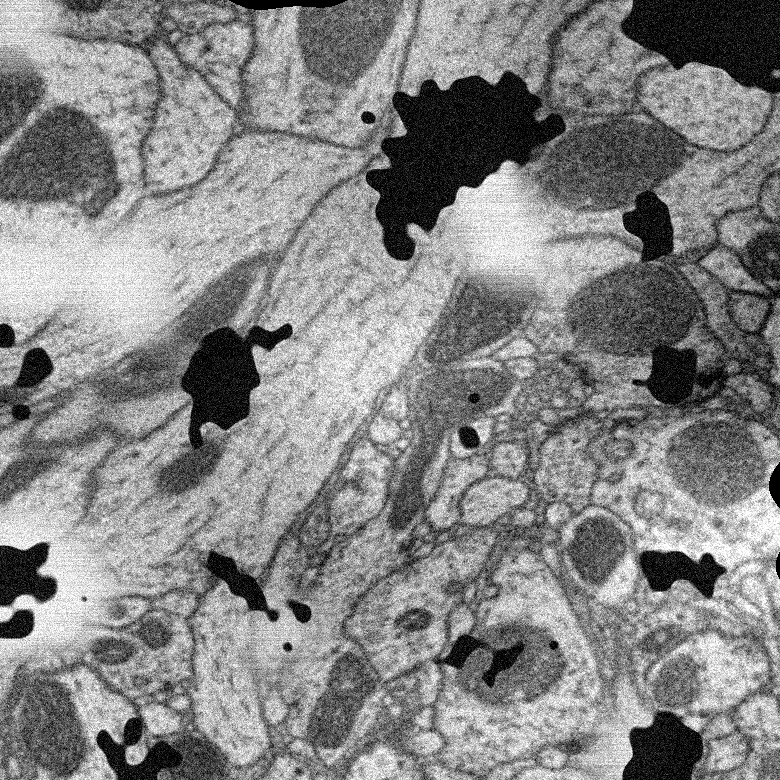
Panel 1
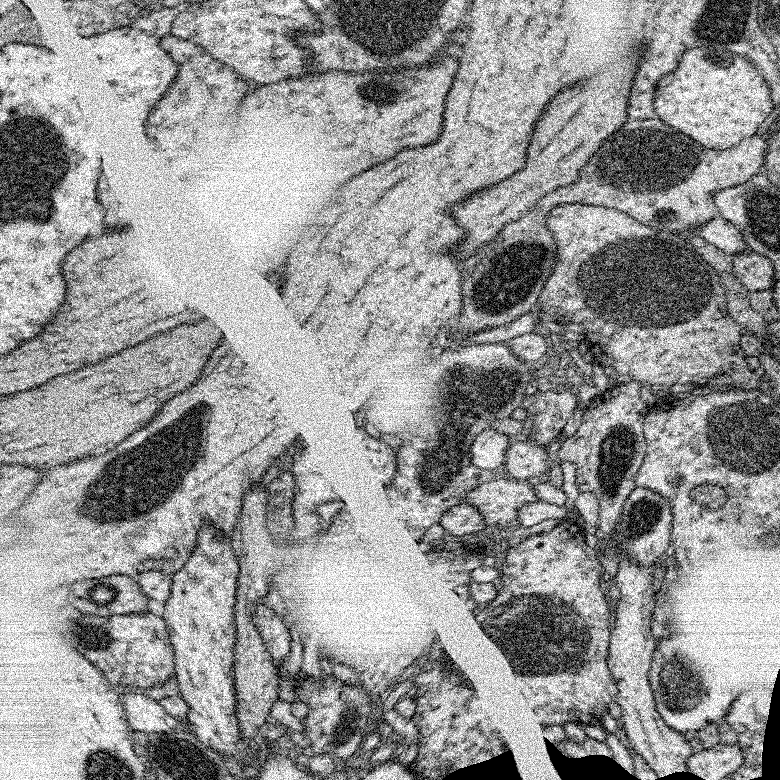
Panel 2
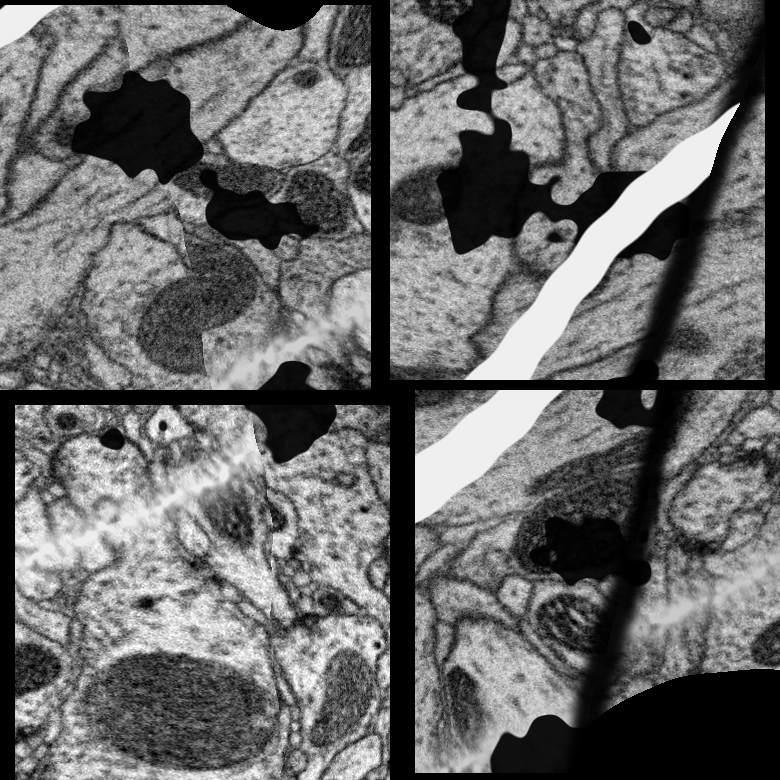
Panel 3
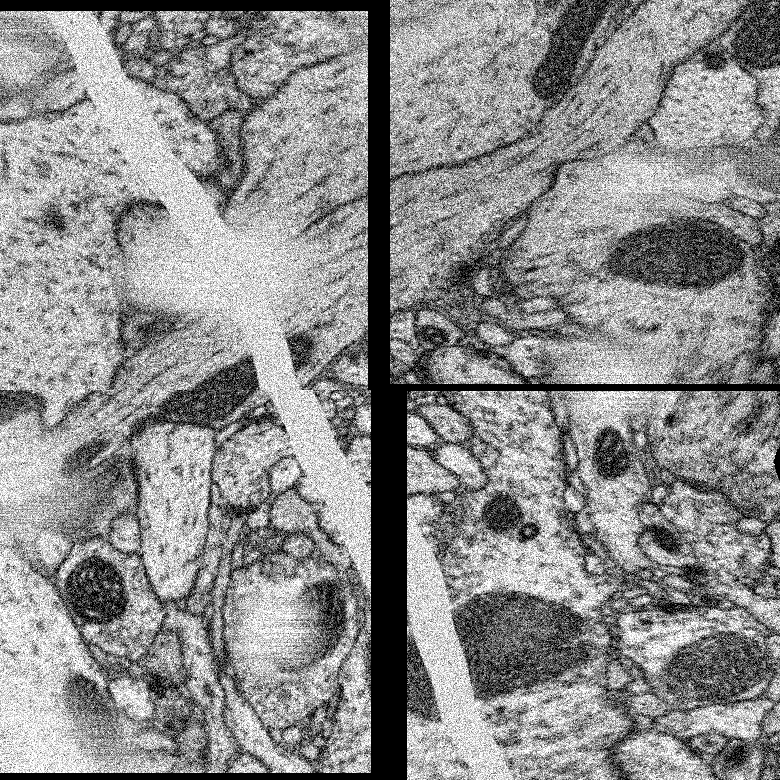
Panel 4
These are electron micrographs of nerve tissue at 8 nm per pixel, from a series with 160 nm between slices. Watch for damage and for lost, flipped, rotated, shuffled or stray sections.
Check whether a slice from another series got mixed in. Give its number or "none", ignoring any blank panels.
none

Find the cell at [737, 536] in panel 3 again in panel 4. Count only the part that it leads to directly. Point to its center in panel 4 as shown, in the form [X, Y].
[286, 472]

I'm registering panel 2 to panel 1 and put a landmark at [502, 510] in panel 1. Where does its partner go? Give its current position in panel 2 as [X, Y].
[533, 511]

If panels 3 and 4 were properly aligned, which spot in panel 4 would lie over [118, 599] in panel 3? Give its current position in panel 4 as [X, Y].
[497, 530]

